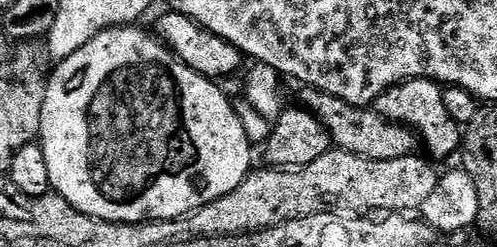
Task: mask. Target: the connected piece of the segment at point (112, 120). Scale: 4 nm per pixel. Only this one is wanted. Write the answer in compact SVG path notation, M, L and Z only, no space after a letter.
M138 25L115 26L111 30L103 30L96 38L91 38L77 52L58 63L55 71L50 71L46 79L45 100L41 108L41 128L38 141L45 152L45 164L49 164L49 180L54 193L60 194L73 208L85 212L89 216L97 216L110 222L152 222L165 220L174 222L192 214L197 208L233 192L241 180L245 180L253 169L251 150L253 143L245 136L245 128L237 116L232 99L227 99L218 90L212 79L193 72L172 50L167 49L150 29L138 30Z

